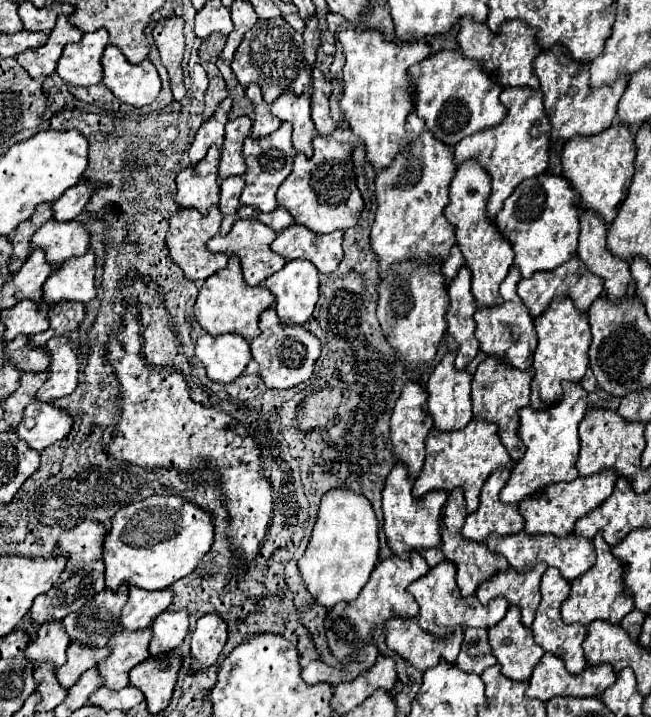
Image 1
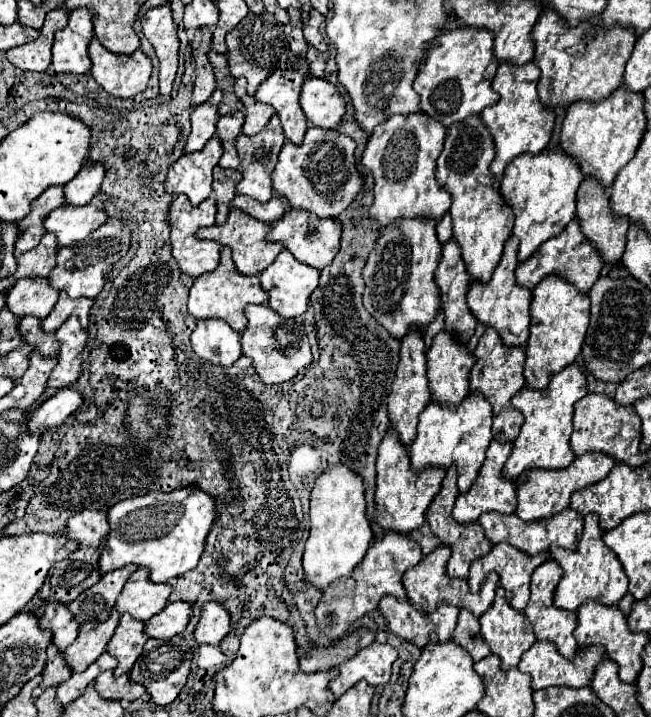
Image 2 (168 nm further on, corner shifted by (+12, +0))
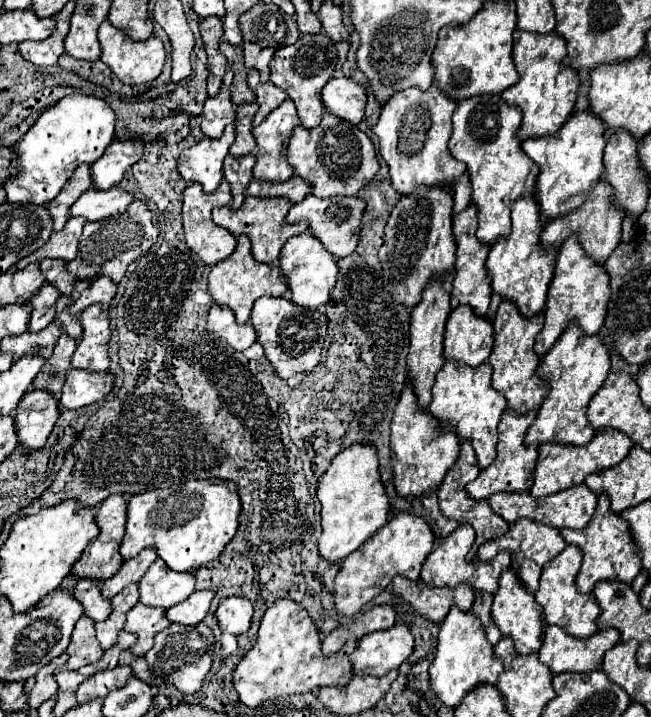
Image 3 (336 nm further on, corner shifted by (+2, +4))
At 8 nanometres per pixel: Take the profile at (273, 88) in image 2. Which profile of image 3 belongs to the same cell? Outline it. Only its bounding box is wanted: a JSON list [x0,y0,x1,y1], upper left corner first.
[270,31,338,129]

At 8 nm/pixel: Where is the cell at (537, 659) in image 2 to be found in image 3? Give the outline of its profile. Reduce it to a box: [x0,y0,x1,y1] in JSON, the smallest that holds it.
[538,625,620,675]

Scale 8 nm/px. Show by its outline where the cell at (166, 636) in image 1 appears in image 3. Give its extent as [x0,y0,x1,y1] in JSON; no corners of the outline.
[168,591,214,625]

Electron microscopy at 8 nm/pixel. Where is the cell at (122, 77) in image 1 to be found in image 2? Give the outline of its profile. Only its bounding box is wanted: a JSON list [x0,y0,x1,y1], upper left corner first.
[88,39,152,99]

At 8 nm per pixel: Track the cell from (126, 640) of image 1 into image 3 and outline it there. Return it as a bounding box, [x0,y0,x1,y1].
[126,603,170,655]

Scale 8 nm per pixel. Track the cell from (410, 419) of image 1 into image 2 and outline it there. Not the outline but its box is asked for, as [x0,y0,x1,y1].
[388,331,430,445]

